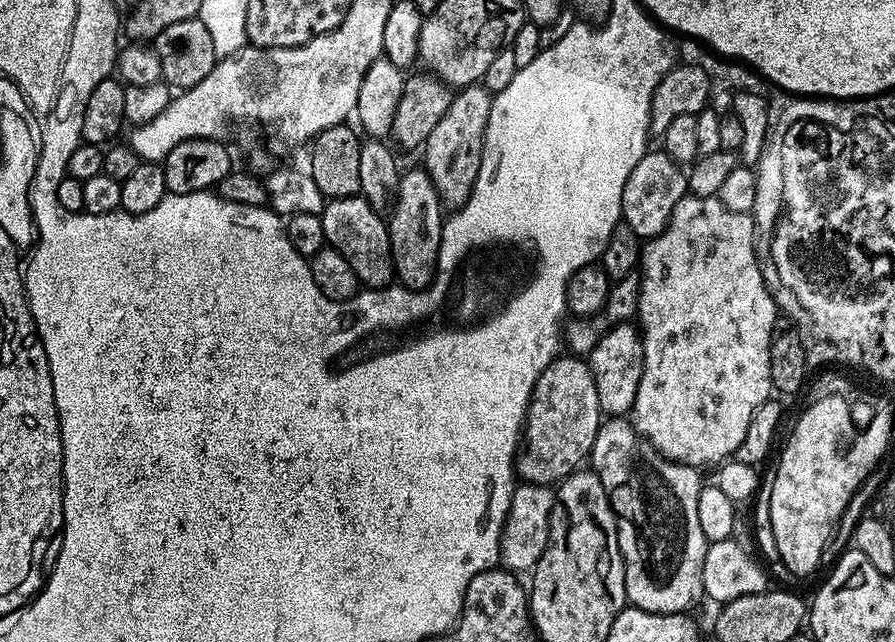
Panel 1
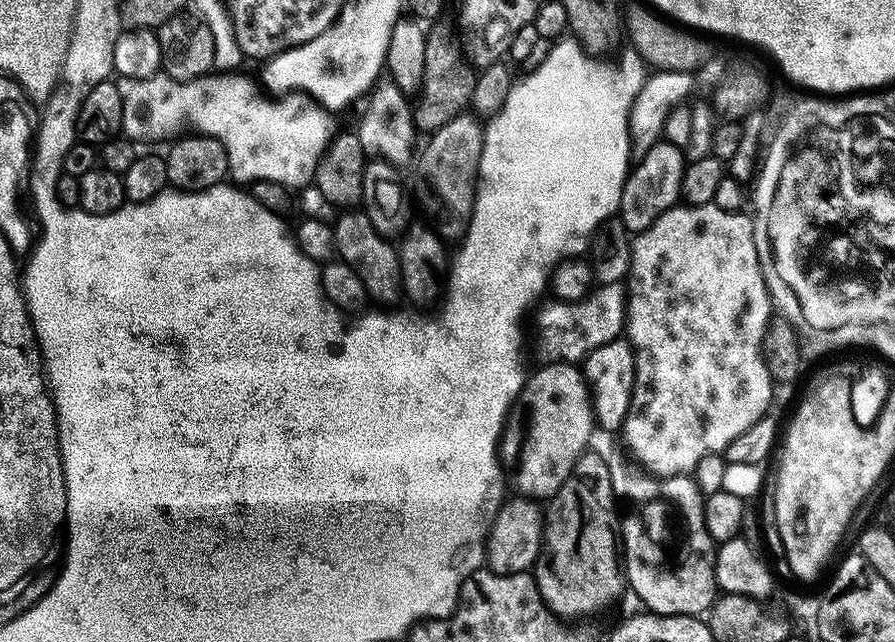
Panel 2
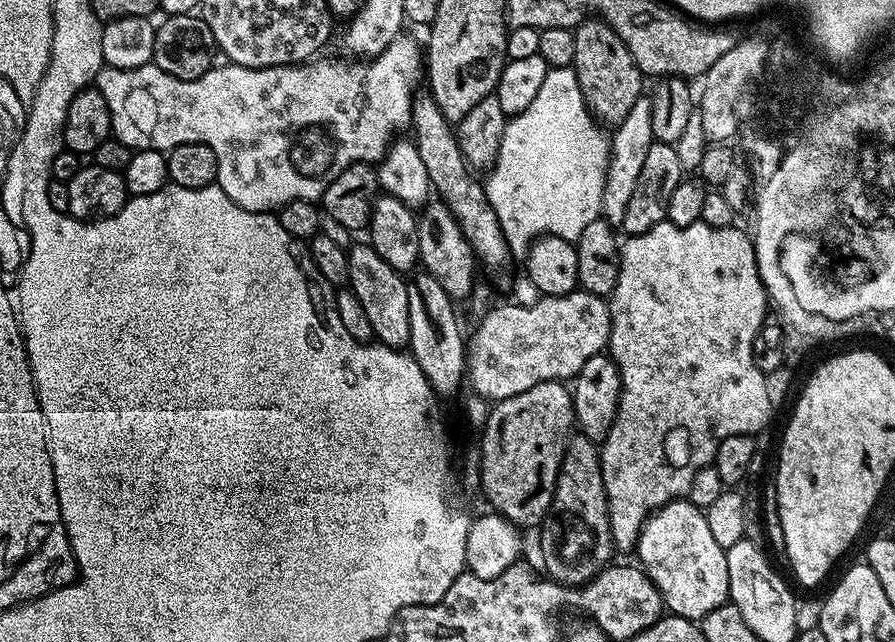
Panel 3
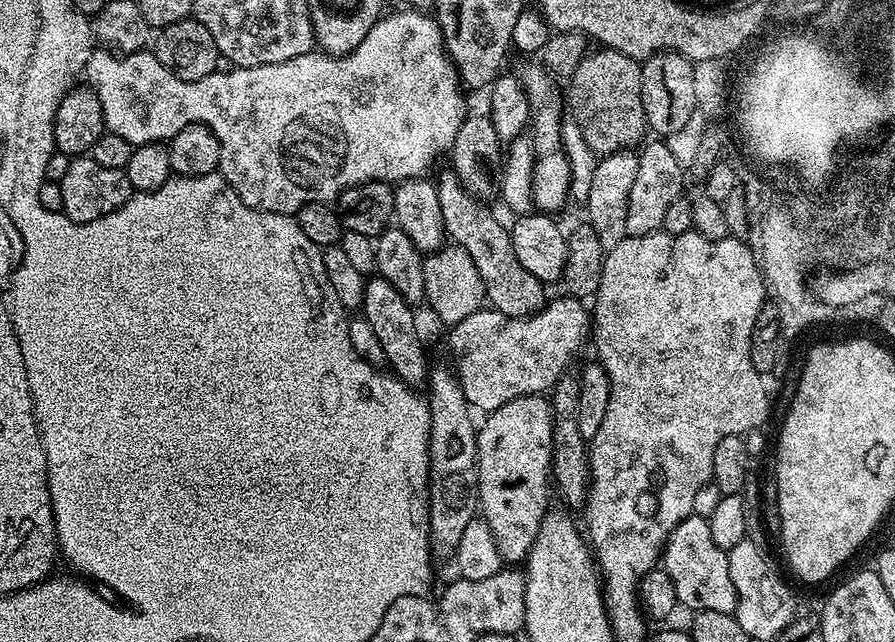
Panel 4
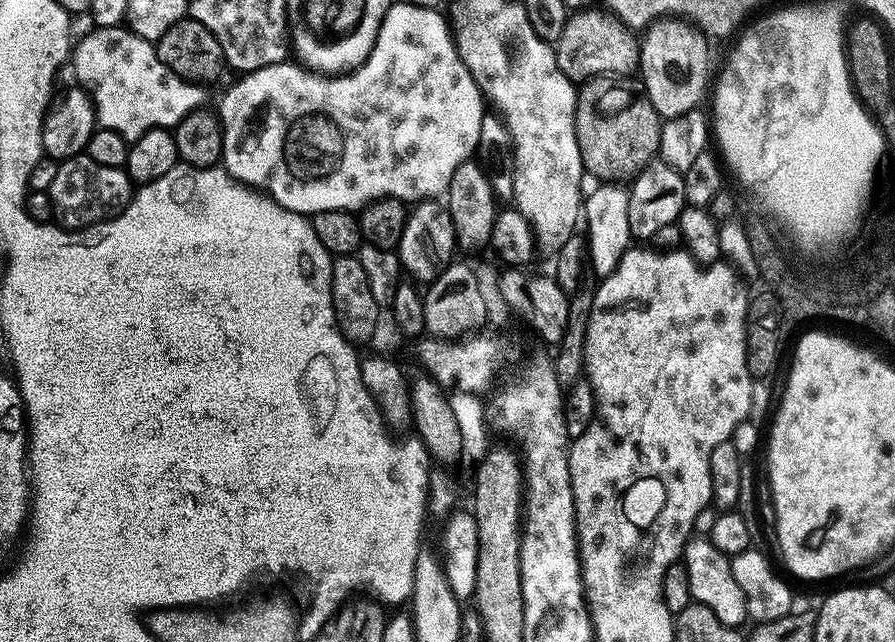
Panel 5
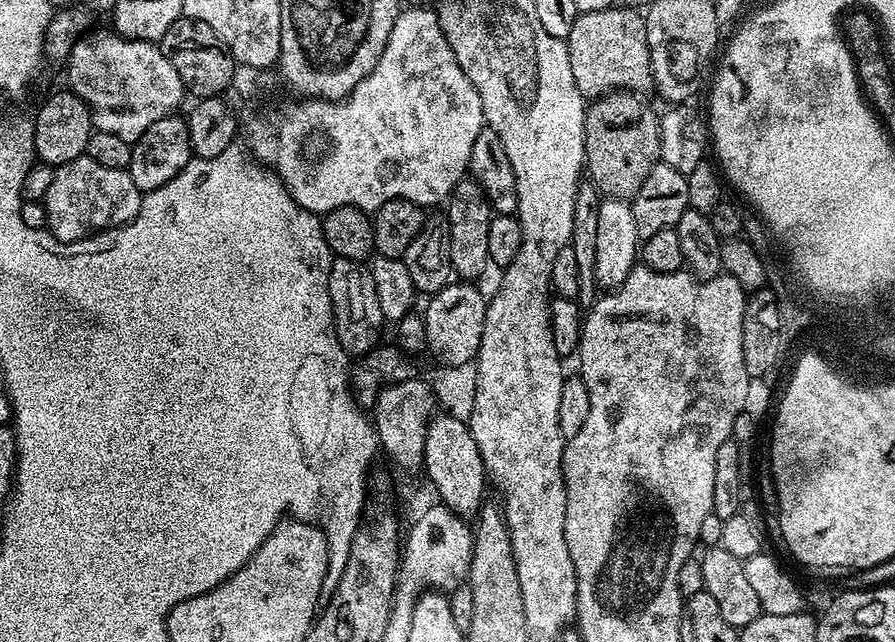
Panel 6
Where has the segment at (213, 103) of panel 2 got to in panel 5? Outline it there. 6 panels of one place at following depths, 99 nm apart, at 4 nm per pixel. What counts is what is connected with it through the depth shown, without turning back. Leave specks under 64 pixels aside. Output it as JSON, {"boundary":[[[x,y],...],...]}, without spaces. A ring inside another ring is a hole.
{"boundary":[[[394,2],[388,8],[378,32],[378,38],[364,64],[359,64],[351,72],[343,74],[321,74],[309,72],[299,63],[285,62],[266,66],[257,72],[250,72],[239,77],[237,84],[232,84],[220,100],[218,119],[224,130],[223,167],[229,176],[239,180],[258,192],[267,194],[278,206],[291,212],[301,212],[303,216],[313,217],[317,212],[363,210],[373,200],[384,200],[387,196],[405,202],[419,202],[440,198],[447,193],[450,178],[462,162],[473,159],[480,146],[482,118],[486,114],[486,101],[483,92],[474,82],[470,70],[462,62],[456,49],[456,42],[450,27],[450,20],[443,11],[434,8],[414,6],[410,2]],[[93,27],[84,37],[75,41],[70,57],[70,68],[76,71],[75,83],[83,88],[92,98],[92,105],[96,108],[96,119],[99,127],[109,128],[129,142],[142,138],[155,128],[175,129],[190,112],[201,107],[205,89],[198,84],[191,84],[174,74],[158,58],[156,45],[153,41],[134,34],[127,27],[97,28]]]}

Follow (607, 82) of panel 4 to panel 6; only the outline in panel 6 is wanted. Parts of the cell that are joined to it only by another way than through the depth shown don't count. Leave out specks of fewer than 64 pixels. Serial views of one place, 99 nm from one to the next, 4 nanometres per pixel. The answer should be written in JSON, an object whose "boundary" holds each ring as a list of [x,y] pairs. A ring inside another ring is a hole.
{"boundary":[[[623,90],[605,92],[587,105],[584,118],[584,162],[586,176],[601,197],[609,200],[632,201],[642,190],[642,182],[654,170],[660,158],[660,116],[644,101],[643,95]]]}

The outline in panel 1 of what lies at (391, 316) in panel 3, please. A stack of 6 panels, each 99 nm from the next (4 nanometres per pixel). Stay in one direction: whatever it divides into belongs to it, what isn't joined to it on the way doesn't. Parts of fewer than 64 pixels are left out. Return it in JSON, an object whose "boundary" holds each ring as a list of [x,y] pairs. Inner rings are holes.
{"boundary":[[[347,196],[337,200],[328,200],[320,216],[325,241],[350,262],[354,274],[360,279],[365,289],[375,290],[387,288],[393,283],[392,251],[390,250],[390,234],[385,217],[375,212],[364,197]]]}

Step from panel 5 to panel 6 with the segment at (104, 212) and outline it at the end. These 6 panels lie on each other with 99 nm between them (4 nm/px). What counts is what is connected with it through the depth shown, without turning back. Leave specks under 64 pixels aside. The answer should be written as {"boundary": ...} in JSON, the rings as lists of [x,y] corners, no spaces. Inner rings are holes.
{"boundary":[[[87,154],[79,156],[55,169],[53,182],[46,190],[42,203],[48,219],[47,231],[55,240],[69,244],[107,228],[121,228],[136,217],[141,199],[141,190],[134,186],[127,168],[101,166]]]}

